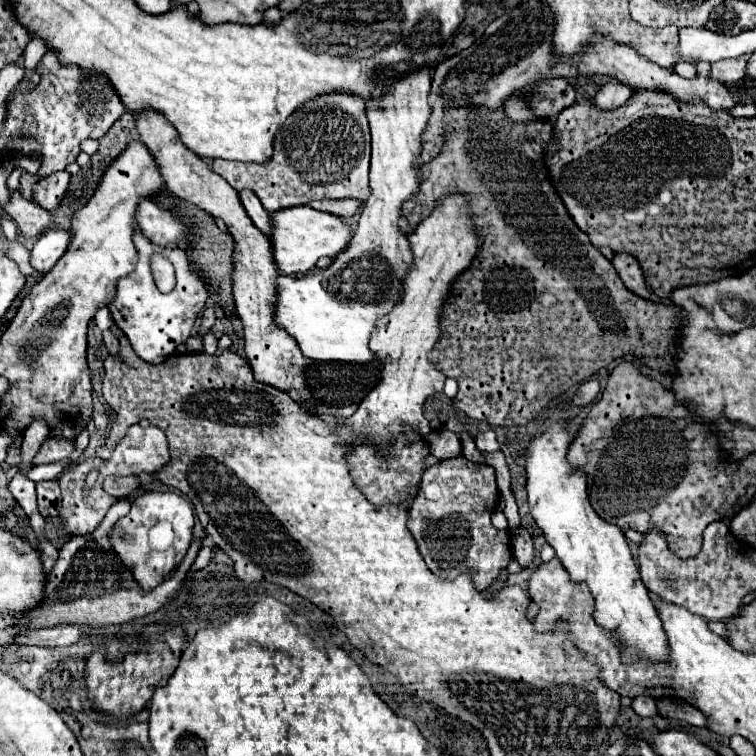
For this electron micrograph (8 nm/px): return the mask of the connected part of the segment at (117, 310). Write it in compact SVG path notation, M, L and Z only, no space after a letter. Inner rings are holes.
M138 227L134 229L134 241L136 241L136 249L140 249L136 273L118 281L118 295L108 305L108 309L112 313L114 323L130 339L138 357L144 359L146 363L162 363L166 357L170 357L174 353L178 343L184 343L190 337L192 327L194 327L194 319L202 311L202 307L206 305L208 291L198 277L198 269L194 269L190 265L186 251L158 247L158 245L150 243ZM154 253L166 257L176 269L176 287L168 295L160 293L154 279L152 279L150 259Z

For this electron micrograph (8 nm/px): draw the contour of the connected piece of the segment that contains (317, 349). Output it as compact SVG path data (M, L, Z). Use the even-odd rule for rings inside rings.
M422 69L398 81L378 103L366 103L372 133L372 195L364 203L350 247L328 269L308 273L300 279L288 275L280 275L278 279L276 323L298 341L302 353L310 359L346 363L378 361L368 341L378 319L388 315L394 303L402 299L402 279L406 279L406 271L414 263L408 235L398 223L402 219L402 203L414 199L420 187L422 165L416 161L422 155L422 133L432 113L428 97L430 71Z

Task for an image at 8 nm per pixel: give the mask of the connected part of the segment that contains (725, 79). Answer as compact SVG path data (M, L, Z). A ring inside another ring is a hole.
M742 55L742 57L736 57L736 59L720 59L720 61L714 61L710 65L710 79L722 81L726 85L742 81L744 71L746 71L748 57L750 55Z

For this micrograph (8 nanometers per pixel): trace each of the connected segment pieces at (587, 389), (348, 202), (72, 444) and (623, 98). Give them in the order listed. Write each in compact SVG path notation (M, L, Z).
M592 377L592 379L588 379L588 381L584 381L584 383L580 385L574 403L576 403L576 405L588 405L588 403L594 403L594 401L596 401L596 395L599 395L600 391L601 388L598 379Z
M336 199L336 201L310 201L308 207L312 209L318 209L318 211L326 211L326 213L334 213L334 215L340 215L340 217L352 217L358 207L362 203L358 199Z
M48 437L40 451L36 453L32 465L40 465L40 463L54 463L60 459L68 459L68 455L72 455L72 451L76 449L76 441L74 439L66 439L66 437Z
M610 81L606 85L602 85L602 89L592 97L592 103L604 111L614 111L618 107L622 107L622 103L626 103L632 95L632 89L624 83L618 81Z

